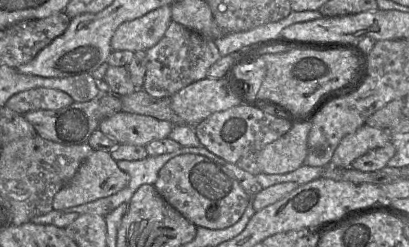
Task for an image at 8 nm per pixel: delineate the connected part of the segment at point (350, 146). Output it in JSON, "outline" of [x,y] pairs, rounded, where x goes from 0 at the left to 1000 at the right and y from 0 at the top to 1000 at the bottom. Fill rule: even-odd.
{"outline":[[[890,502],[834,567],[817,611],[809,664],[829,680],[853,680],[873,640],[907,607],[939,595],[951,575],[956,575],[951,526]]]}

